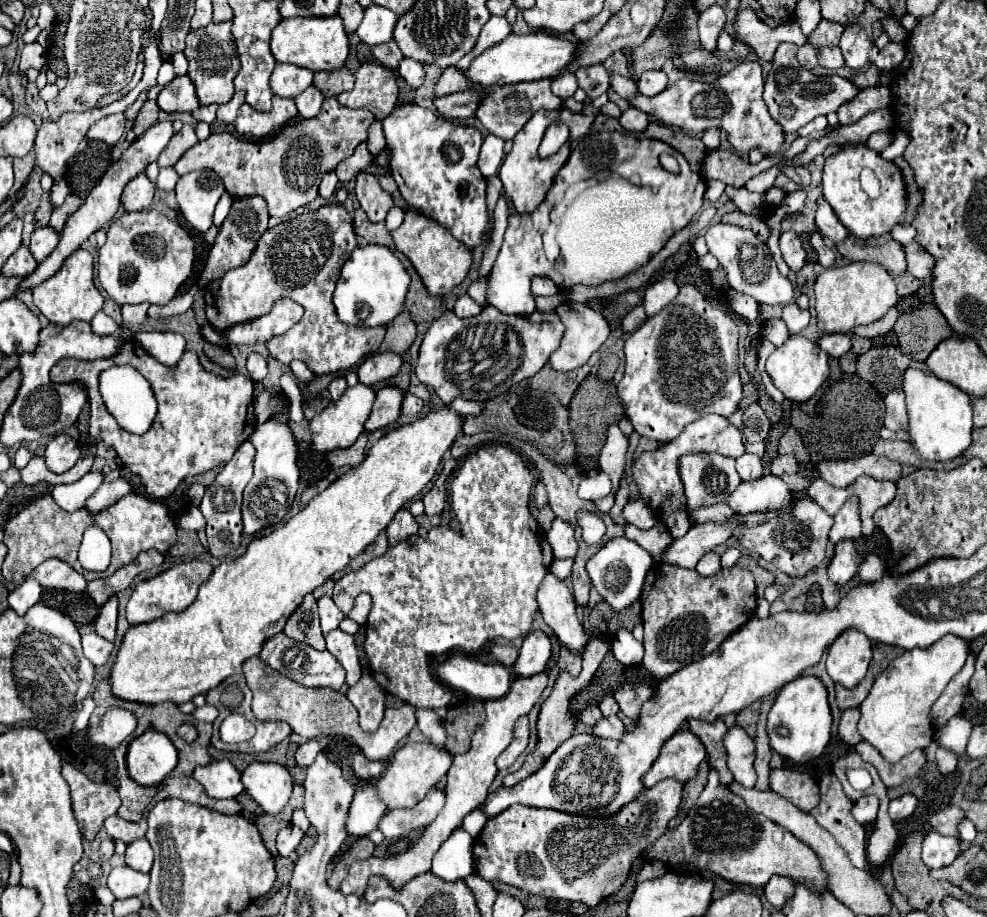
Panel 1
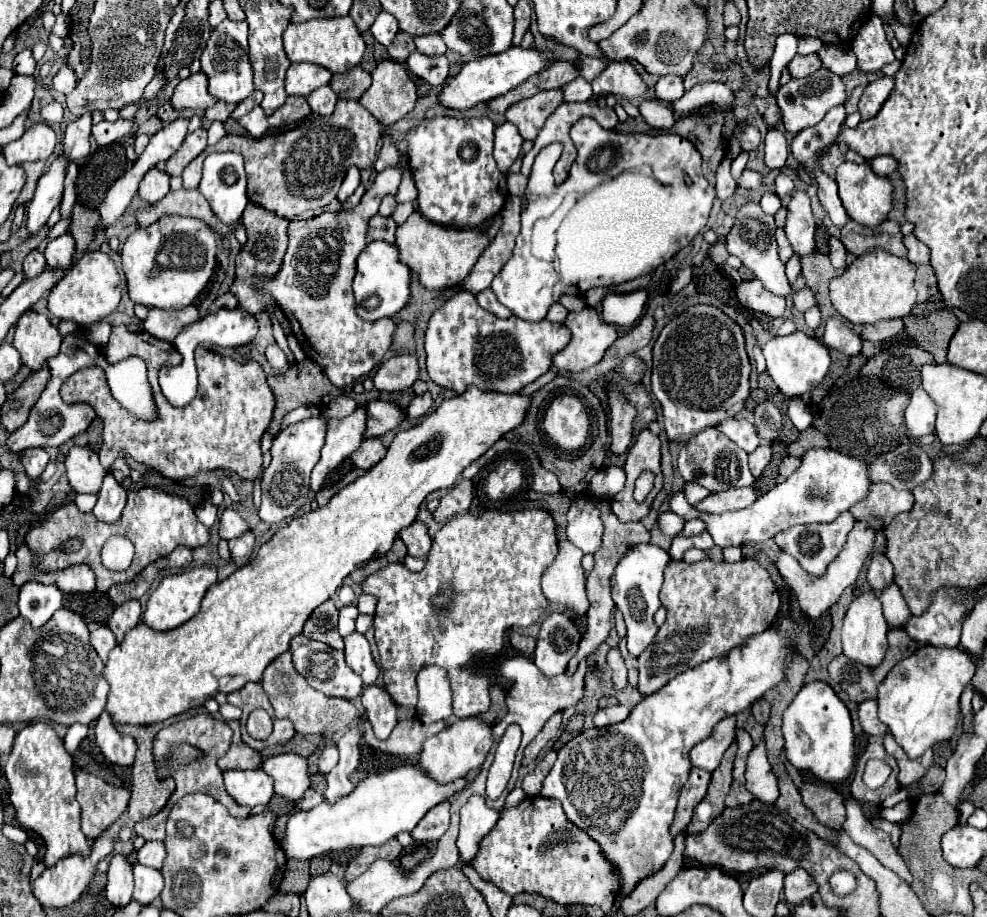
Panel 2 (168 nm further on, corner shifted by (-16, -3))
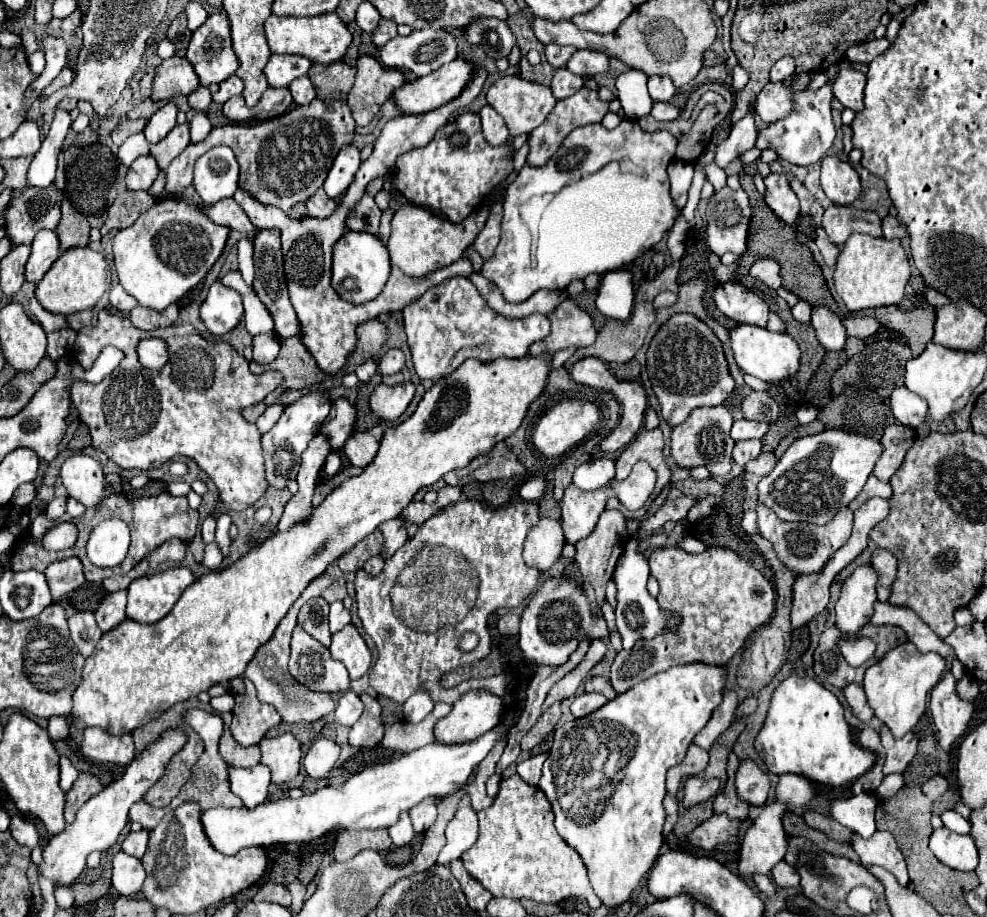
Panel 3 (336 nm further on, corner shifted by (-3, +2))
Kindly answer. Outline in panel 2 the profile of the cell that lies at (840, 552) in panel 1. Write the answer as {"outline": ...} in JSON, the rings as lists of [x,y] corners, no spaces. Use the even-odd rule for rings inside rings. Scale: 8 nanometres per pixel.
{"outline":[[[874,554],[870,560],[870,568],[868,568],[868,582],[872,586],[872,590],[876,590],[878,594],[890,586],[894,580],[892,576],[892,564],[884,554]]]}

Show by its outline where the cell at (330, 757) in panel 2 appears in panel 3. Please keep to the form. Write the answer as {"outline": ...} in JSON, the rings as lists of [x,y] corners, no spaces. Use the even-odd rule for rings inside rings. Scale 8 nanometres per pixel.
{"outline":[[[317,739],[309,747],[309,751],[303,759],[303,765],[305,765],[305,771],[309,773],[309,777],[321,779],[321,777],[329,775],[329,771],[333,769],[337,757],[339,757],[339,745],[335,741]]]}

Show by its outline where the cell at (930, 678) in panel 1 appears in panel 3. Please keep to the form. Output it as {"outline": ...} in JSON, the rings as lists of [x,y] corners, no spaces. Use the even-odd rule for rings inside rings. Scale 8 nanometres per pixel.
{"outline":[[[903,643],[877,659],[865,673],[863,689],[875,715],[891,729],[895,739],[911,733],[927,711],[929,693],[945,675],[945,659],[939,653],[921,653],[913,643]]]}

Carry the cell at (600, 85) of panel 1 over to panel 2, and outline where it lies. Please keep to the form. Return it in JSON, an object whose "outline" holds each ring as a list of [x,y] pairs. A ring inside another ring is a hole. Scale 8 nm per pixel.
{"outline":[[[578,54],[578,66],[580,66],[580,76],[584,76],[588,82],[594,80],[596,74],[600,74],[606,68],[606,62],[602,58],[592,58]]]}

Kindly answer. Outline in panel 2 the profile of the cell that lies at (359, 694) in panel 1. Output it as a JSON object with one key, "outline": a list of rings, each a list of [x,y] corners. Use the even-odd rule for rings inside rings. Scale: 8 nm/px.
{"outline":[[[366,686],[362,692],[362,704],[366,708],[366,716],[372,724],[374,734],[380,740],[386,740],[396,726],[398,706],[392,702],[388,692],[380,686]]]}

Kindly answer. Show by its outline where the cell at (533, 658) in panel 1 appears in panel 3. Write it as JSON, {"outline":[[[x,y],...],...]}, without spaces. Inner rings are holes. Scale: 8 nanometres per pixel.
{"outline":[[[547,579],[533,595],[521,615],[519,645],[527,659],[537,665],[563,665],[569,657],[569,635],[595,635],[601,641],[609,641],[609,631],[603,617],[591,621],[587,601],[583,601],[581,589],[569,579]]]}

